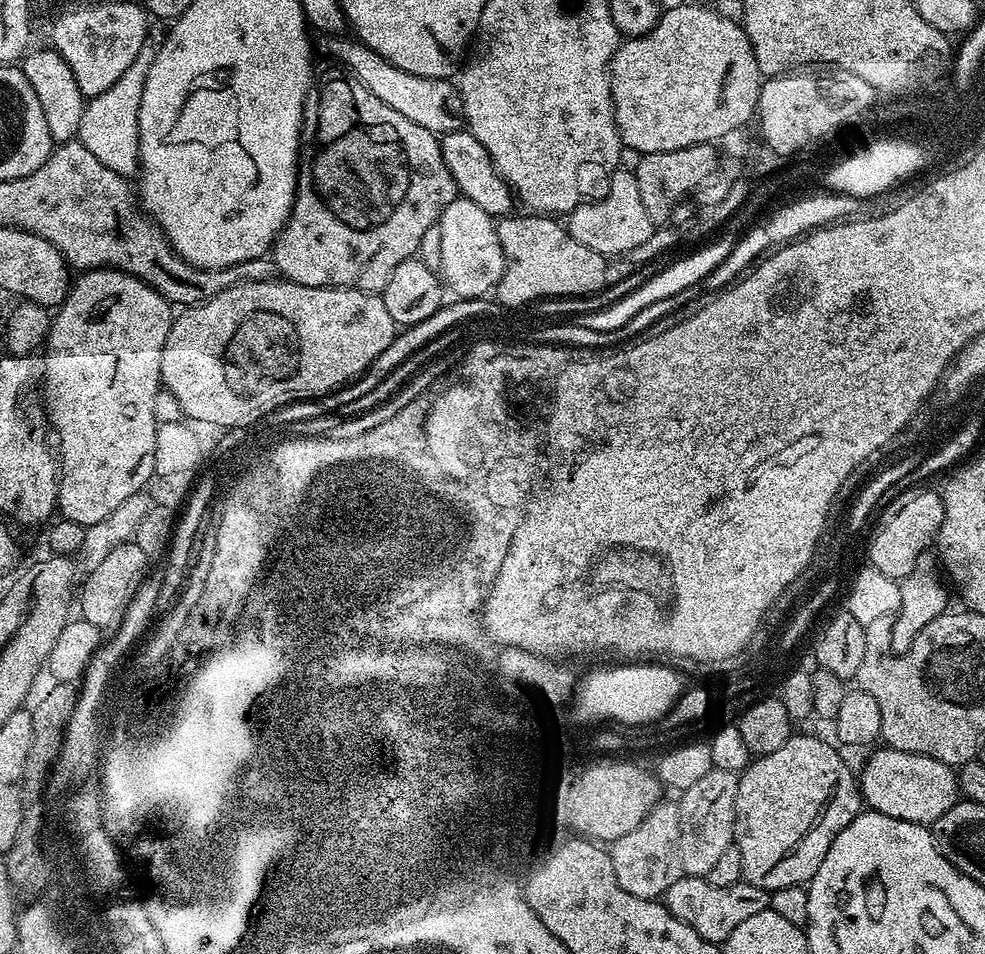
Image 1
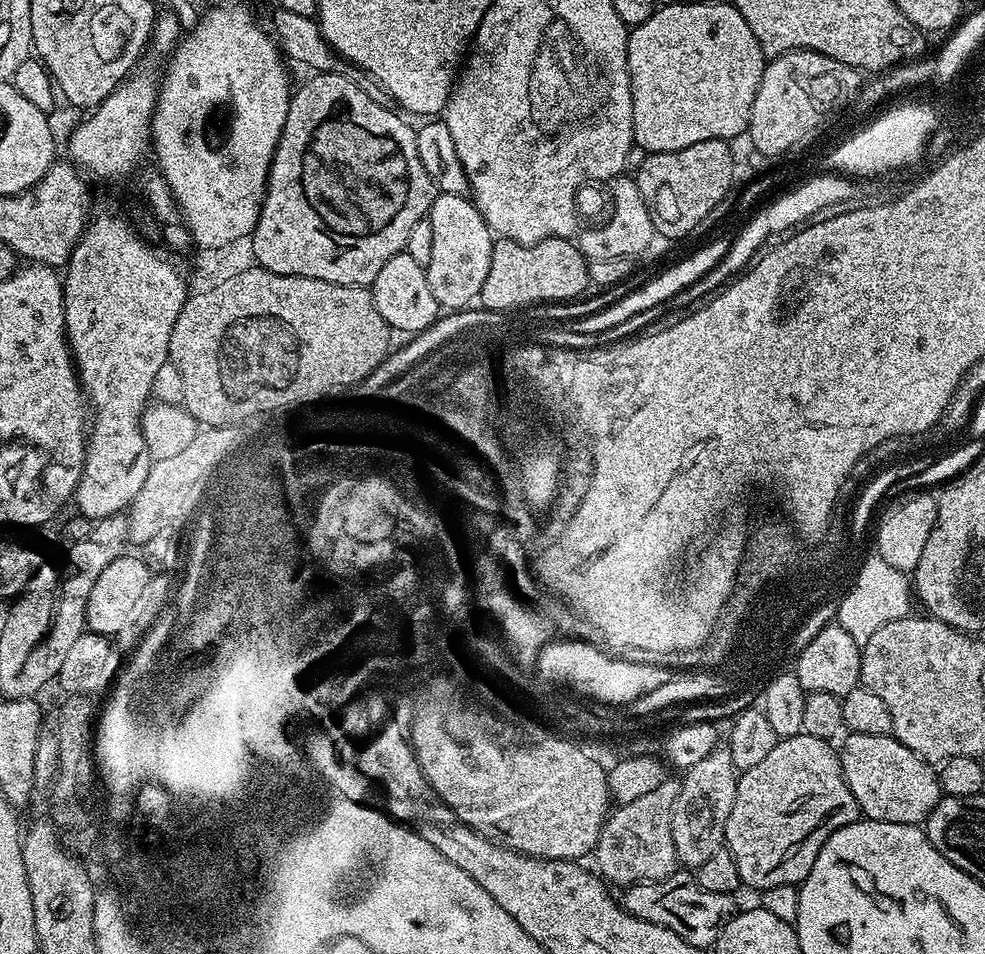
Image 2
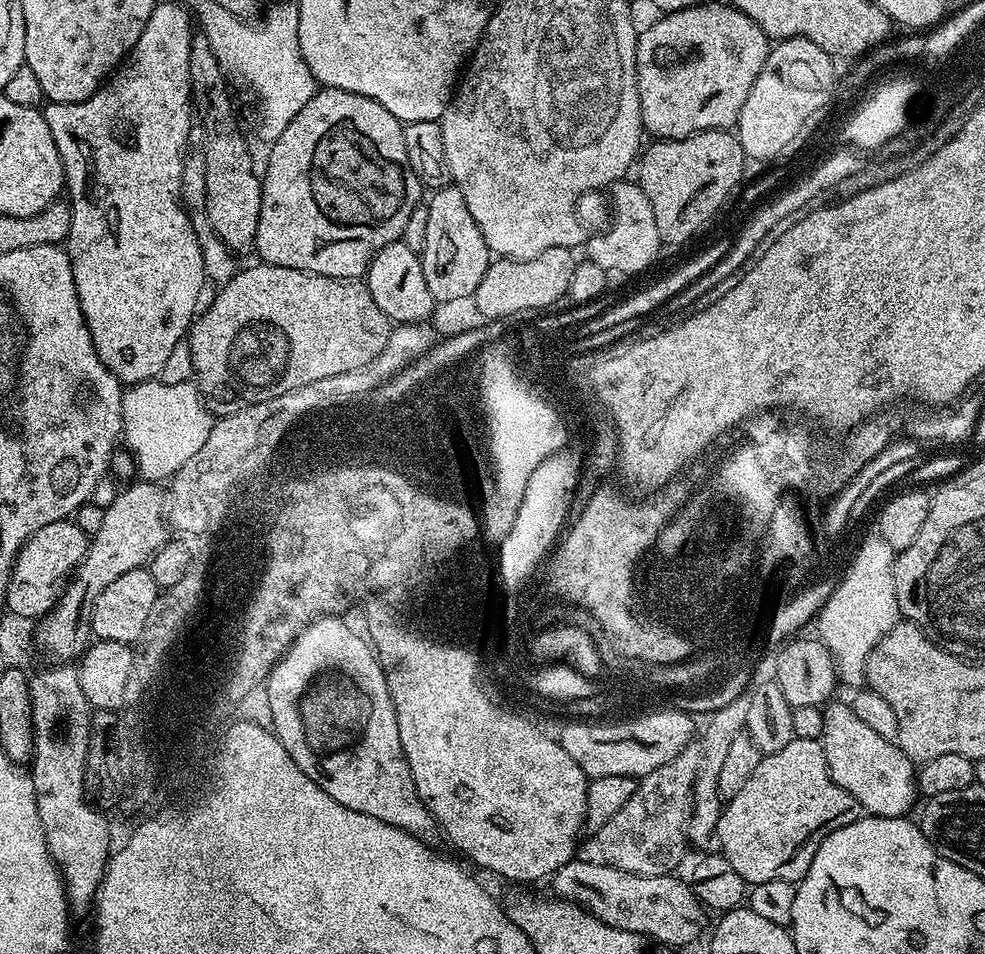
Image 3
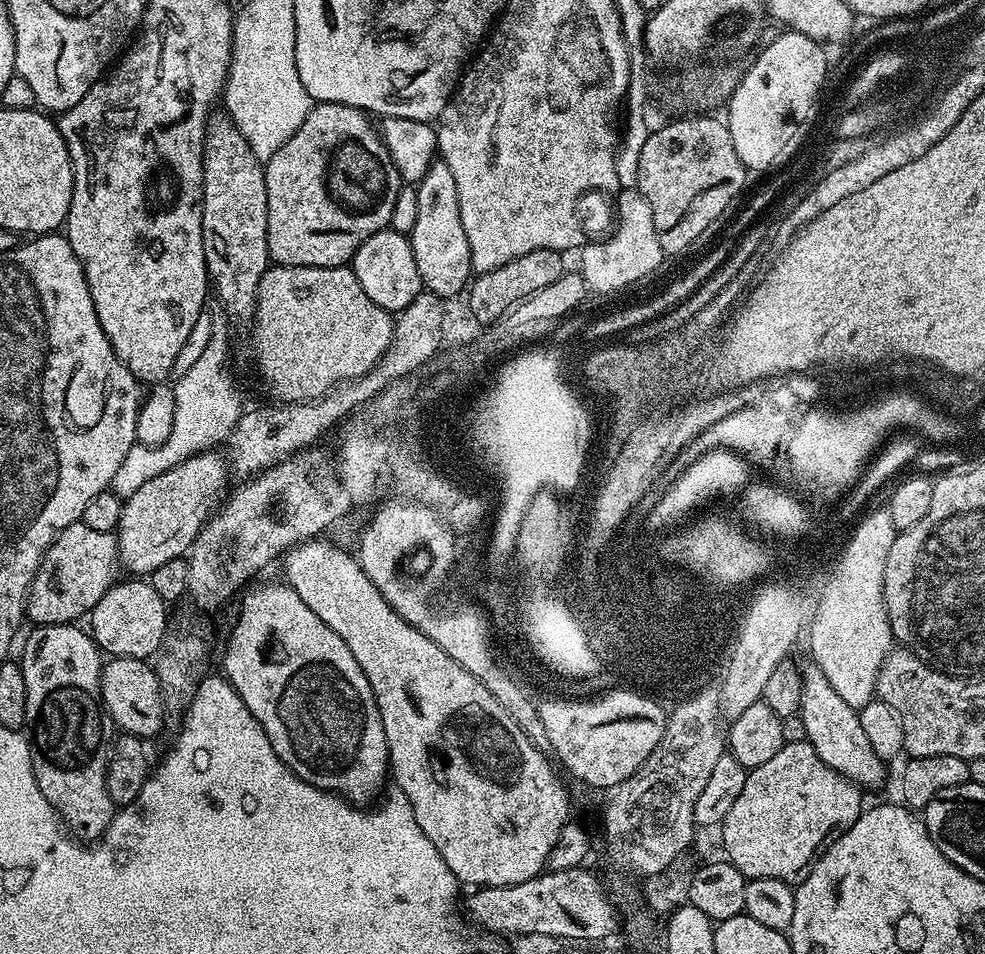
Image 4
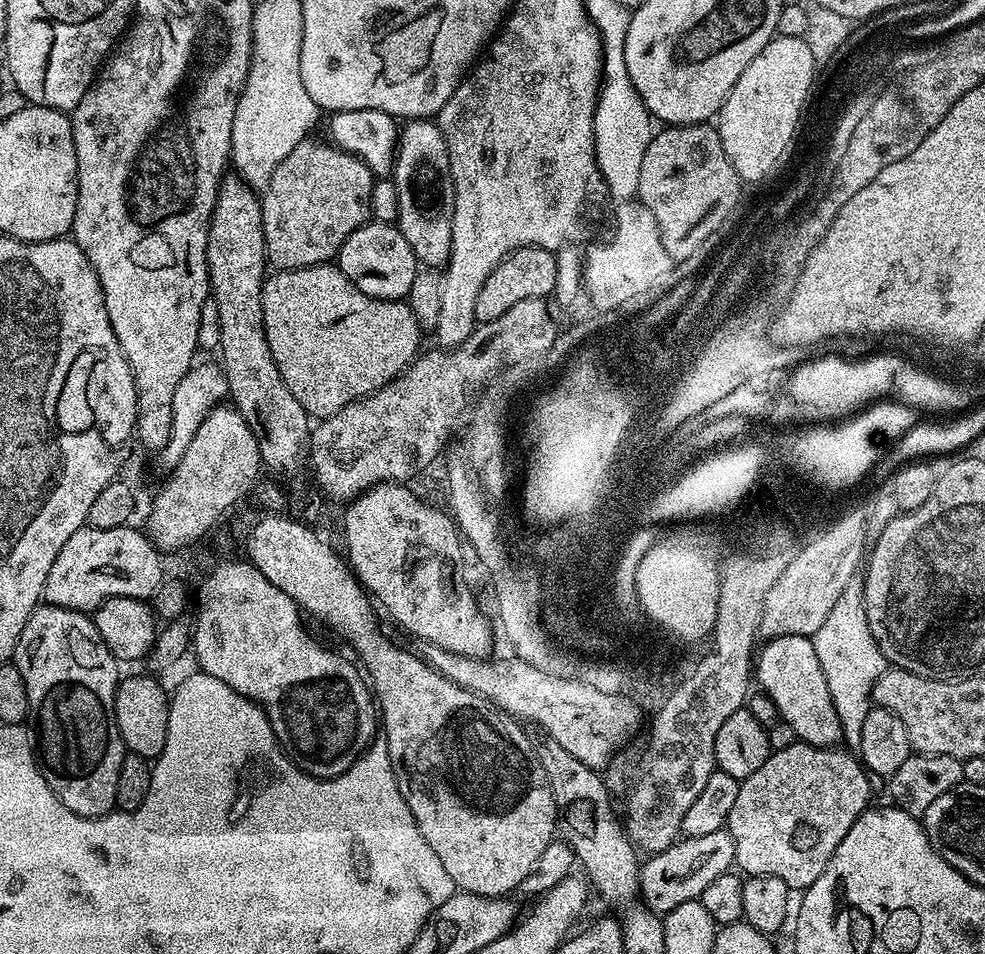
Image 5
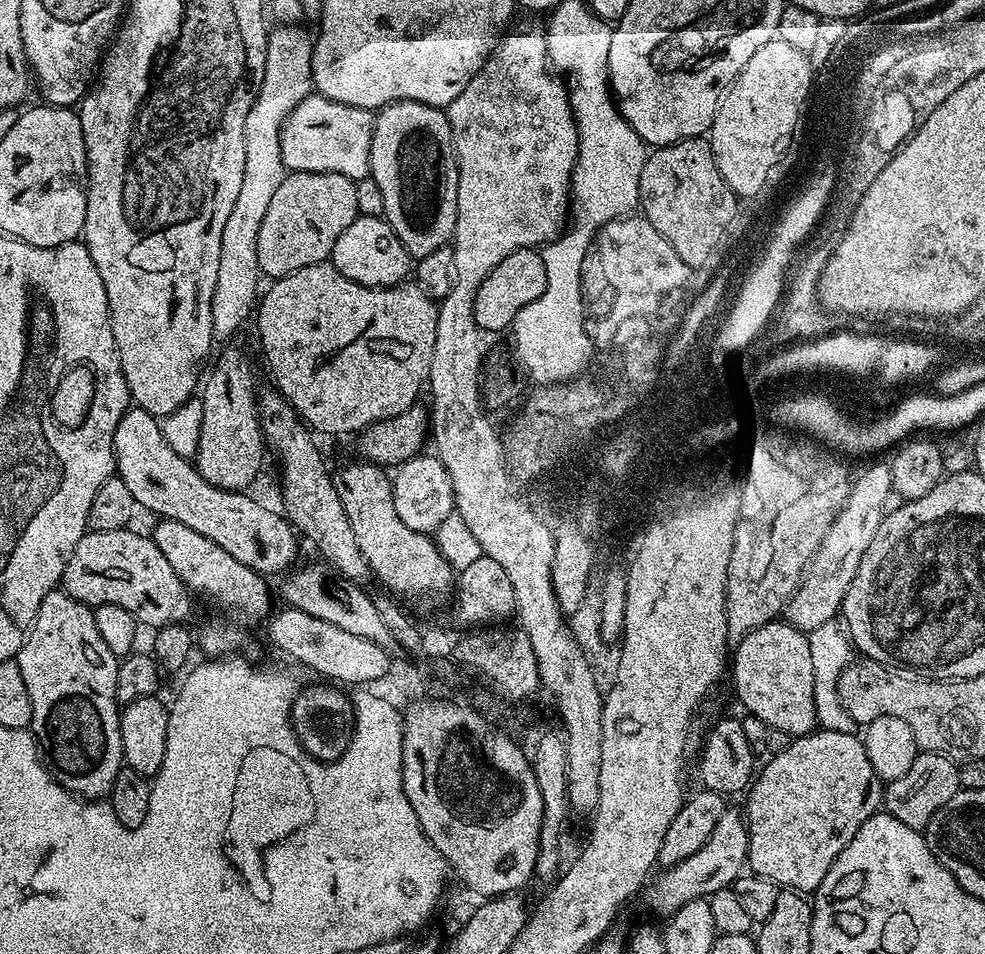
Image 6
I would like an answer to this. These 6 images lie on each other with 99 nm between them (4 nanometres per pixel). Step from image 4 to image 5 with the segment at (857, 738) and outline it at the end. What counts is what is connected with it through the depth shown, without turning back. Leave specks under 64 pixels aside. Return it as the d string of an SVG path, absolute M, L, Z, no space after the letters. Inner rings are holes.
M774 636L763 641L764 645L759 645L758 651L754 656L754 680L760 683L759 691L765 696L769 696L774 702L779 719L789 724L793 728L797 741L805 744L812 744L815 748L831 748L839 745L842 740L842 733L840 731L840 723L837 720L836 711L833 708L833 703L830 702L830 690L826 686L826 678L822 674L822 666L818 666L818 654L814 654L814 646L811 639L807 636Z

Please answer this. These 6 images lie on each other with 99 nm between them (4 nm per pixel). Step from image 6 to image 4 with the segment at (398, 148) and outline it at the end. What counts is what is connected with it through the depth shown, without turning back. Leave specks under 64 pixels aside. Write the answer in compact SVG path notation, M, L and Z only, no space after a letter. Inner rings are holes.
M433 162L430 170L415 185L418 200L418 215L410 233L414 262L418 262L420 283L429 292L441 298L456 298L469 287L473 275L470 258L470 242L466 238L466 226L462 226L462 214L458 206L458 186L454 186L454 174L450 174L450 166L443 162Z

